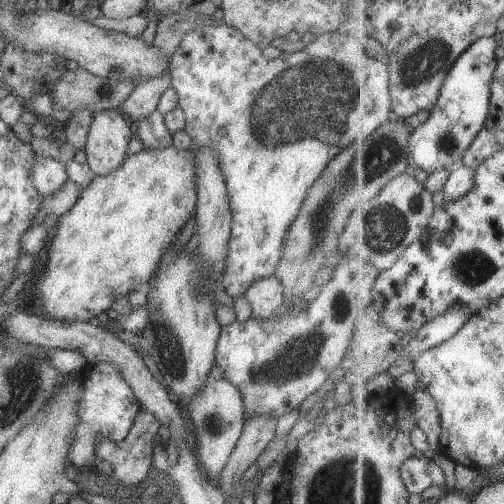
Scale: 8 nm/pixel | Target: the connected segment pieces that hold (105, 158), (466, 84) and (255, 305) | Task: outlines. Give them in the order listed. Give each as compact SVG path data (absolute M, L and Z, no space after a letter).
M118 109L92 114L83 152L95 175L103 176L121 166L127 143L134 136L134 125Z
M493 37L480 38L458 58L458 62L443 81L438 105L424 123L415 124L408 142L409 172L419 168L431 174L435 170L453 170L459 166L489 116L491 85L499 62L495 56L498 43Z
M273 275L254 280L243 295L250 304L251 317L258 319L266 319L275 314L281 308L284 299L281 283Z

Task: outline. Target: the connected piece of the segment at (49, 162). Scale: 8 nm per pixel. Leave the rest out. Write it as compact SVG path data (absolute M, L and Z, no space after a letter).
M34 155L30 175L34 187L42 197L53 193L68 179L64 165L53 158Z

